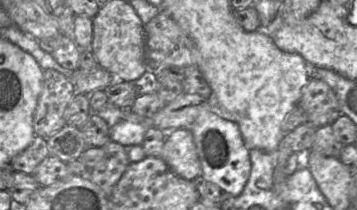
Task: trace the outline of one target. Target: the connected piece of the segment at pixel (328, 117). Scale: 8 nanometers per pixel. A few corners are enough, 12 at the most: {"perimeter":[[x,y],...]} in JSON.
{"perimeter":[[313,77],[298,106],[307,123],[331,125],[341,114],[334,91]]}

